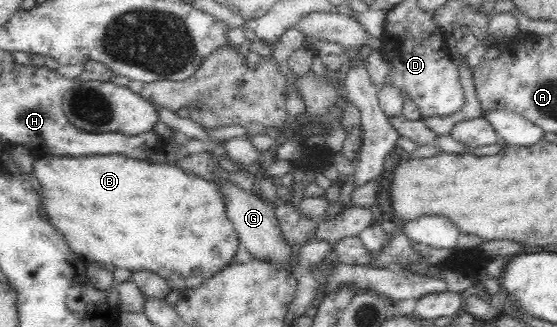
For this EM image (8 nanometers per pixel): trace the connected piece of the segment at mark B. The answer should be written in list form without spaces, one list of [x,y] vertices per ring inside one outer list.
[[[123,154],[90,155],[90,156],[56,156],[46,155],[34,160],[31,175],[36,180],[36,194],[39,198],[39,210],[43,216],[58,231],[64,239],[67,248],[74,254],[83,257],[83,260],[112,264],[115,268],[127,268],[130,271],[146,269],[158,273],[167,282],[168,287],[180,291],[184,288],[197,287],[204,279],[210,278],[215,272],[226,267],[229,260],[236,255],[236,244],[239,242],[232,223],[225,215],[225,204],[220,198],[219,188],[212,180],[189,175],[176,164],[153,164],[148,161],[137,160]]]

